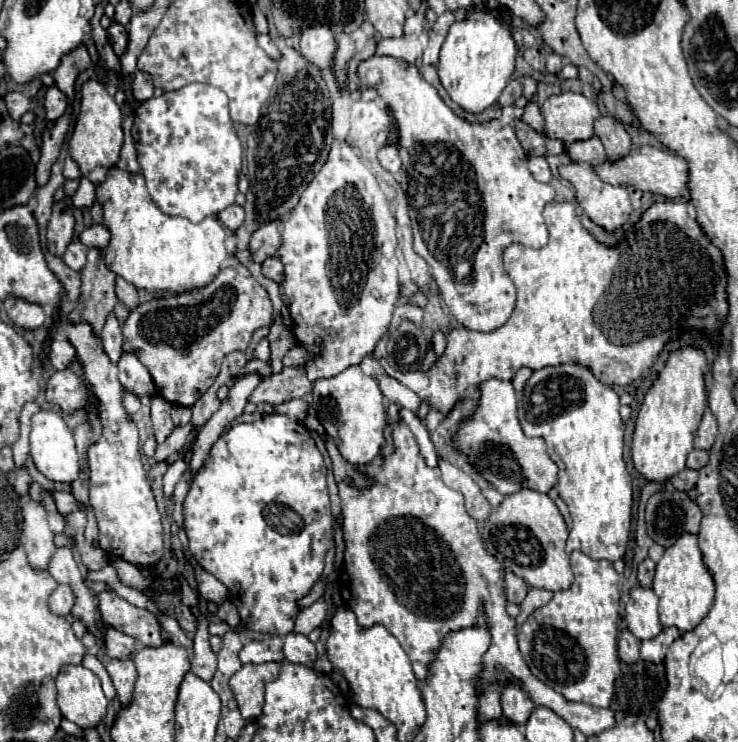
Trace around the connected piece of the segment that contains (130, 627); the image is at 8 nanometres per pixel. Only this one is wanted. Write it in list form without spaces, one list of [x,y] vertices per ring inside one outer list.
[[[109,590],[99,592],[97,602],[99,602],[97,604],[99,614],[101,614],[105,624],[117,628],[119,632],[123,632],[127,636],[137,638],[141,646],[159,646],[159,644],[163,644],[161,626],[159,626],[157,618],[151,612],[129,604],[127,600],[117,596],[115,592],[111,594]]]

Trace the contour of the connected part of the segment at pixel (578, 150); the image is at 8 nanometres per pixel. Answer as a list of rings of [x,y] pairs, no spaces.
[[[593,136],[589,140],[573,142],[567,152],[569,152],[569,156],[571,156],[573,162],[587,162],[591,166],[595,166],[597,162],[605,162],[607,160],[603,142],[597,136]]]

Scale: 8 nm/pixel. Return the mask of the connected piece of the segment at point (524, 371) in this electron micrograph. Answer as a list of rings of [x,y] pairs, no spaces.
[[[521,368],[515,376],[513,376],[513,388],[515,388],[515,392],[517,394],[521,394],[523,392],[523,386],[525,386],[525,382],[529,380],[529,376],[531,376],[531,370],[529,368]]]

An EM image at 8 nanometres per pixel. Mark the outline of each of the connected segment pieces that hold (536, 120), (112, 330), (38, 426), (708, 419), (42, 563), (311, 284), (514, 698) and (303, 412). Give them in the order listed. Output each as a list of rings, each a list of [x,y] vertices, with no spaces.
[[[533,96],[529,100],[529,104],[525,106],[525,114],[521,118],[525,124],[529,124],[533,130],[537,130],[539,134],[543,134],[543,116],[539,112],[539,104],[537,104],[537,96]]]
[[[109,314],[105,326],[103,326],[103,332],[101,332],[101,340],[103,340],[103,350],[107,354],[107,358],[117,364],[123,350],[121,350],[121,344],[123,344],[123,336],[121,336],[121,326],[117,322],[117,318],[113,314]]]
[[[39,410],[31,416],[31,458],[35,468],[53,482],[73,482],[79,474],[79,460],[75,452],[75,440],[65,424],[65,418],[55,410]]]
[[[705,410],[703,414],[703,420],[699,424],[699,430],[697,430],[697,436],[695,436],[695,448],[699,450],[711,450],[715,438],[717,438],[717,422],[711,414],[711,410]]]
[[[37,502],[23,504],[23,534],[21,534],[23,548],[27,552],[29,566],[37,572],[49,568],[49,562],[55,554],[53,532],[47,524],[47,512]]]
[[[333,142],[325,166],[305,188],[297,208],[283,220],[281,236],[283,244],[277,250],[277,258],[285,264],[283,292],[289,300],[289,312],[295,324],[293,334],[313,356],[305,366],[307,376],[311,382],[337,376],[373,352],[379,338],[387,332],[399,300],[397,222],[377,178],[347,142]]]
[[[509,682],[505,686],[503,696],[501,696],[501,704],[503,704],[505,718],[509,718],[511,722],[517,722],[519,726],[523,726],[527,722],[529,714],[535,708],[531,696],[519,684],[515,684],[515,682]]]
[[[297,398],[297,400],[283,402],[283,404],[275,406],[275,412],[277,412],[277,414],[285,414],[285,416],[301,422],[301,420],[305,420],[305,416],[307,416],[307,400],[305,400],[305,398]]]

